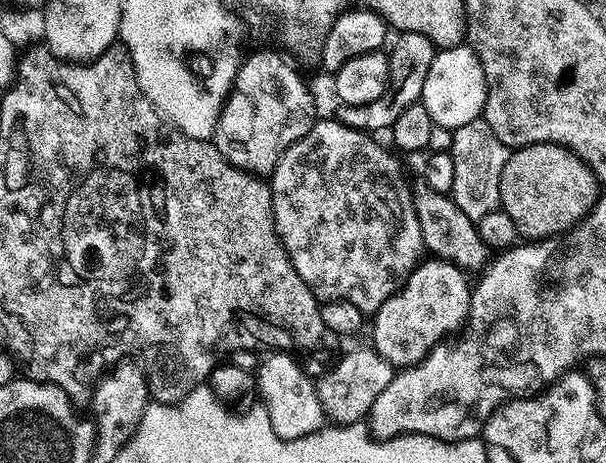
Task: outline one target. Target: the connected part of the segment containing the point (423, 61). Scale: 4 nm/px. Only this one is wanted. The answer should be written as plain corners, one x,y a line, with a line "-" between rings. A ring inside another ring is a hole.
402,32
396,37
397,45
389,57
389,84
385,87
385,93
375,102
364,104
358,108
349,108
339,116
342,124
348,128
354,128
360,132
378,134
384,130
392,129
395,118
407,110
407,106
418,103
423,94
423,82
427,82
427,70
431,70
431,62
435,55
435,46
423,34
414,32

